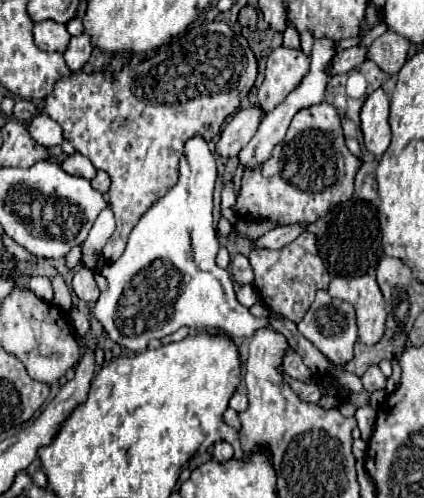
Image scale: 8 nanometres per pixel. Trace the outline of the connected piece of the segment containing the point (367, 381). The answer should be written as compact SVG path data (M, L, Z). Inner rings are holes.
M370 366L364 376L362 376L362 384L368 392L374 392L374 390L382 390L386 386L386 376L380 372L378 366Z

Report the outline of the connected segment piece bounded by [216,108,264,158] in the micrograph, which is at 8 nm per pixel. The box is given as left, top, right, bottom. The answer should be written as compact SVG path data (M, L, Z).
M260 108L240 110L234 116L234 120L222 130L222 134L216 142L216 152L222 158L234 158L248 144L248 140L254 136L262 116L264 116L264 112Z

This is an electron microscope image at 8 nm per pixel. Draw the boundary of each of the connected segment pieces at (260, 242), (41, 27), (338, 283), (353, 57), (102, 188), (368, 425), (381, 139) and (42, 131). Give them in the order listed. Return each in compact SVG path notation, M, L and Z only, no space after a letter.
M290 224L290 226L278 226L270 232L266 232L264 236L260 236L258 240L254 240L254 246L256 248L272 248L272 250L278 250L286 244L290 244L300 232L304 232L304 226L302 224Z
M44 20L34 24L34 42L40 50L46 52L64 52L66 44L70 40L70 34L64 24Z
M336 276L330 282L328 290L334 298L356 298L356 326L358 326L358 340L364 344L376 344L384 334L386 322L386 306L384 296L376 284L374 276L360 276L360 278L340 278Z
M352 46L352 48L348 48L348 50L342 50L342 52L336 52L336 54L334 54L330 66L326 68L326 74L328 74L328 76L346 74L348 70L358 68L364 60L366 60L366 48Z
M100 170L100 172L96 174L96 178L92 180L92 186L94 186L98 192L106 194L108 188L110 188L110 176L108 176L104 170Z
M370 405L357 408L356 410L355 418L361 432L361 438L366 442L368 442L371 438L376 415L376 409L372 408Z
M376 88L364 102L360 120L362 120L362 132L364 132L364 144L368 152L380 156L386 152L390 144L390 124L388 124L388 112L390 112L390 98L382 88Z
M40 112L40 114L36 114L34 118L32 118L32 122L30 122L30 126L28 126L28 132L30 132L30 136L38 142L38 144L42 144L42 146L46 146L46 148L52 148L52 146L60 146L62 144L62 128L60 128L60 124L56 122L56 120L52 120L48 114L44 114L44 112Z

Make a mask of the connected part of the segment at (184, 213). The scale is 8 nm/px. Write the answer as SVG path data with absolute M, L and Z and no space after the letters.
M200 134L192 136L184 144L184 156L180 158L180 180L178 184L162 196L134 226L124 254L102 268L102 274L108 278L108 290L100 294L94 304L92 314L102 322L108 336L120 346L140 352L146 350L148 342L154 338L164 338L174 334L178 328L188 326L192 330L220 328L230 334L230 338L250 338L258 328L270 326L268 318L254 318L248 308L236 300L234 282L228 270L216 266L218 238L212 222L212 192L216 184L216 160Z

